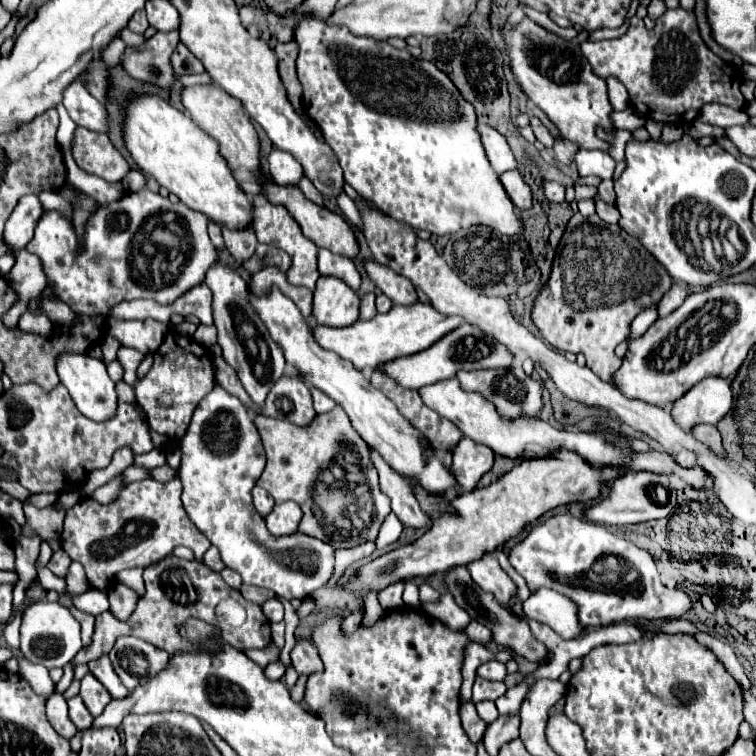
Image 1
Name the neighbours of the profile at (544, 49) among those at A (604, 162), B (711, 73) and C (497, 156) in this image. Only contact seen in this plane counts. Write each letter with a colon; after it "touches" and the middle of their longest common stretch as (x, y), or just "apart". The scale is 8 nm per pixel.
A: touches (595, 149)
B: touches (590, 64)
C: apart

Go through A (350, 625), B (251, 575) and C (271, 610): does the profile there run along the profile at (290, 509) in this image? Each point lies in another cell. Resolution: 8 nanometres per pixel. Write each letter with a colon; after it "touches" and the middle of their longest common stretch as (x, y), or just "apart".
A: apart
B: touches (273, 533)
C: apart

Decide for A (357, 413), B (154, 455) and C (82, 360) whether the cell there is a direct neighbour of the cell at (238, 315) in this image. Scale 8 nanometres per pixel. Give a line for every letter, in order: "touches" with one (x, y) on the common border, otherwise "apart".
A: touches (268, 331)
B: apart
C: apart

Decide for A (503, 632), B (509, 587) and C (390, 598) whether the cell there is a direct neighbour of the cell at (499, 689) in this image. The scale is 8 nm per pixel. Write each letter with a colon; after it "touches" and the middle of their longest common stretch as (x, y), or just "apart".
A: apart
B: apart
C: apart

